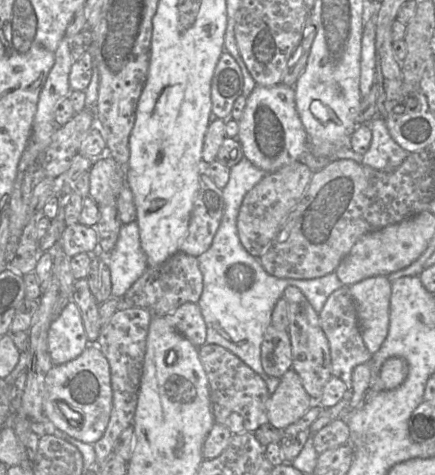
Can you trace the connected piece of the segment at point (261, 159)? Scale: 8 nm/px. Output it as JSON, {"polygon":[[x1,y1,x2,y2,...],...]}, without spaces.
{"polygon":[[283,83,265,87,257,85,247,97,243,115,238,123,239,133,237,140,242,146,244,156,258,168,272,173,280,168,298,161,308,150,308,134,305,131,295,103,295,89]]}

